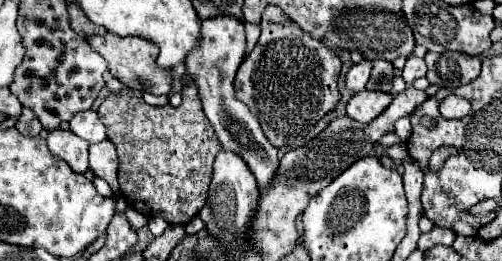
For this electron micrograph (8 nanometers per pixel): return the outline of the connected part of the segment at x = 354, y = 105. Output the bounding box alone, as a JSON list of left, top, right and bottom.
[347,90,391,124]

